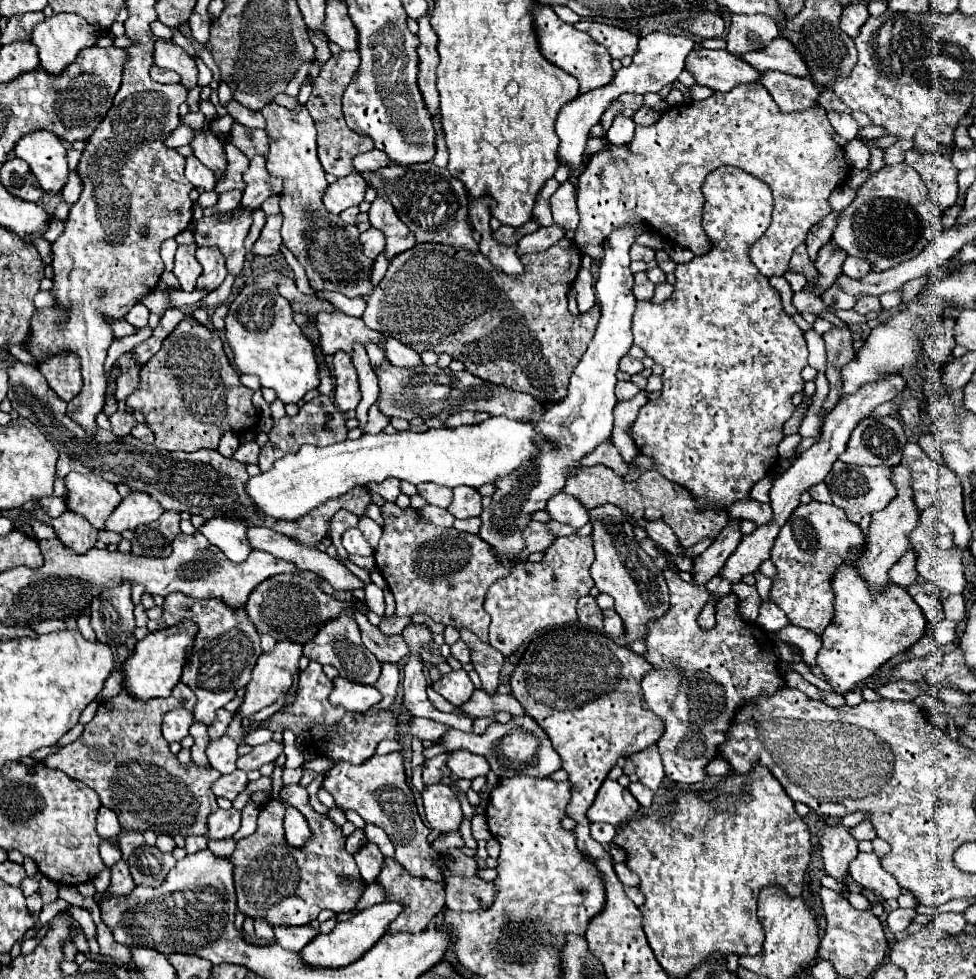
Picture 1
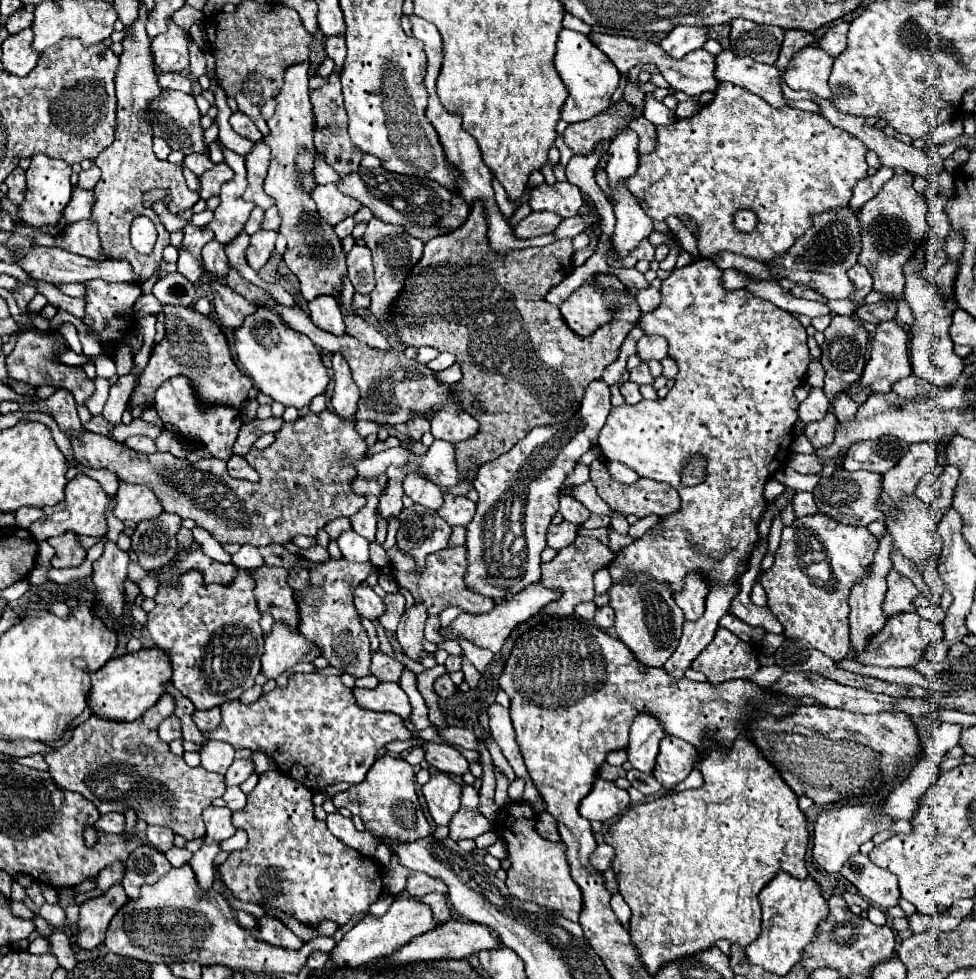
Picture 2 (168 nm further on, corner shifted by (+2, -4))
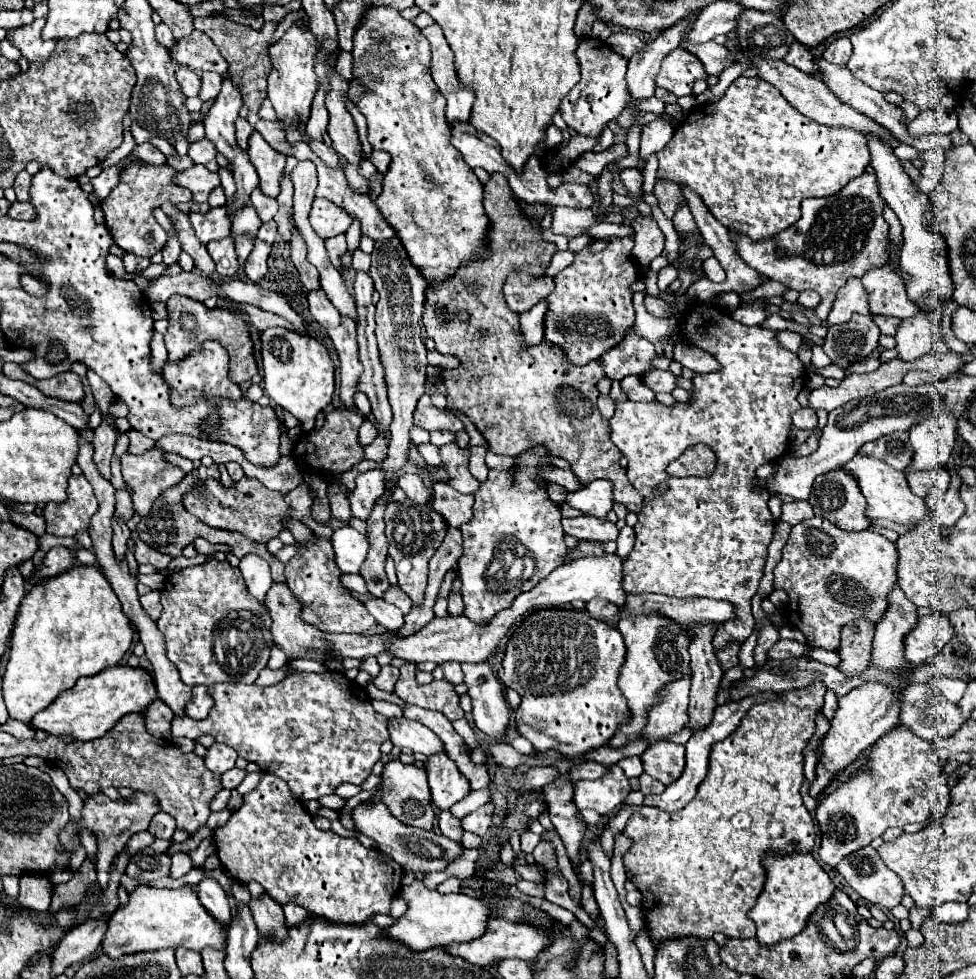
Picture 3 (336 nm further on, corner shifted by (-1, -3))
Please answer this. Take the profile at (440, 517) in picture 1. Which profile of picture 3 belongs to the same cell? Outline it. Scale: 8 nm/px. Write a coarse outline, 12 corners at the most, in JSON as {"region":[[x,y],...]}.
{"region":[[389,501],[385,535],[399,587],[423,601],[447,525],[427,505]]}

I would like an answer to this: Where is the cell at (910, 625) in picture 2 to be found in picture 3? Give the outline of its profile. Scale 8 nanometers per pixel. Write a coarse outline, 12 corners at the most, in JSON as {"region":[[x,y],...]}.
{"region":[[945,613],[919,619],[907,635],[905,657],[925,663],[953,637]]}

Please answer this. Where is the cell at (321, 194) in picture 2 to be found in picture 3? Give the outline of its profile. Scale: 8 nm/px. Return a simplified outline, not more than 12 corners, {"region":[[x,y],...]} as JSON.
{"region":[[315,199],[309,221],[321,239],[341,235],[353,223],[327,199]]}

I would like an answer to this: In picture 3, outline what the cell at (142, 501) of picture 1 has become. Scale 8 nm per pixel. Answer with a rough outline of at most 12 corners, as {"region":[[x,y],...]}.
{"region":[[165,451],[121,457],[133,487],[133,509],[143,517],[151,503],[187,473]]}

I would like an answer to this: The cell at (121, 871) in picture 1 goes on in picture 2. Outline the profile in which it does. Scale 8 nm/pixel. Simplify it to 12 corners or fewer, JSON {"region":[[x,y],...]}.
{"region":[[122,884],[80,906],[78,944],[104,942],[112,916],[128,902]]}

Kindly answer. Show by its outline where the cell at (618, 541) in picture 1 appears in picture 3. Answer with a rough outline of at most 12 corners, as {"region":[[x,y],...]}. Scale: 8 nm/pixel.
{"region":[[621,617],[619,689],[635,737],[659,689],[691,675],[689,641],[667,617]]}

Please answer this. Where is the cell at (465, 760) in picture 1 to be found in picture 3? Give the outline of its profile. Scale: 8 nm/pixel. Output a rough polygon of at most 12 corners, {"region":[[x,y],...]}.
{"region":[[399,717],[387,727],[395,747],[429,757],[443,751],[419,721]]}

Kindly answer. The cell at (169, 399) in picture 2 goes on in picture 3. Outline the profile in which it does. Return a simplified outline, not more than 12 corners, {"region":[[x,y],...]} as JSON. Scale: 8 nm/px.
{"region":[[217,341],[165,363],[171,401],[241,397]]}

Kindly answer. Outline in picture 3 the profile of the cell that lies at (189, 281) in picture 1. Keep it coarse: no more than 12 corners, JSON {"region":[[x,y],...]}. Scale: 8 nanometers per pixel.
{"region":[[227,207],[191,213],[191,223],[201,239],[231,235]]}

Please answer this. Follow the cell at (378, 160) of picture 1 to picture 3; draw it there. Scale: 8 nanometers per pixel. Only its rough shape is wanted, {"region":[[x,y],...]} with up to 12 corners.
{"region":[[373,151],[371,163],[379,173],[385,173],[391,155],[385,151]]}

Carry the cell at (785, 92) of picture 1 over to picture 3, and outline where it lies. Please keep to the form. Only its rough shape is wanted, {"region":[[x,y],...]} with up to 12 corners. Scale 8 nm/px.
{"region":[[715,41],[685,49],[703,63],[707,75],[733,65],[729,51]]}

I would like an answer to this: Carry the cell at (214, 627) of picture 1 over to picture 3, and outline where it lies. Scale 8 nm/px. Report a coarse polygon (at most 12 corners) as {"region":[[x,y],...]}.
{"region":[[241,571],[167,577],[157,627],[183,683],[255,683],[275,641]]}

